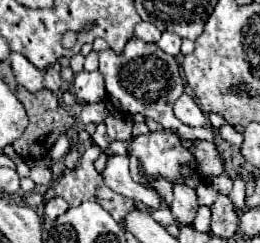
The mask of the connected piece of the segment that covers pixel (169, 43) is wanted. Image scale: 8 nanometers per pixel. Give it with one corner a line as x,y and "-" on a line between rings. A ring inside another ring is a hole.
163,33
163,37
157,41
157,45
169,53
169,55
179,55
179,47
181,47
181,37
175,33

